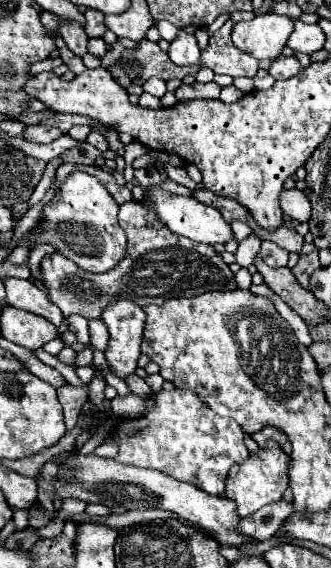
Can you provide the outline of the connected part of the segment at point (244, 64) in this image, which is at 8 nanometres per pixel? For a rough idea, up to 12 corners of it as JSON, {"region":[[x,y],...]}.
{"region":[[233,20],[209,38],[201,66],[233,78],[257,74],[257,60],[231,42]]}

